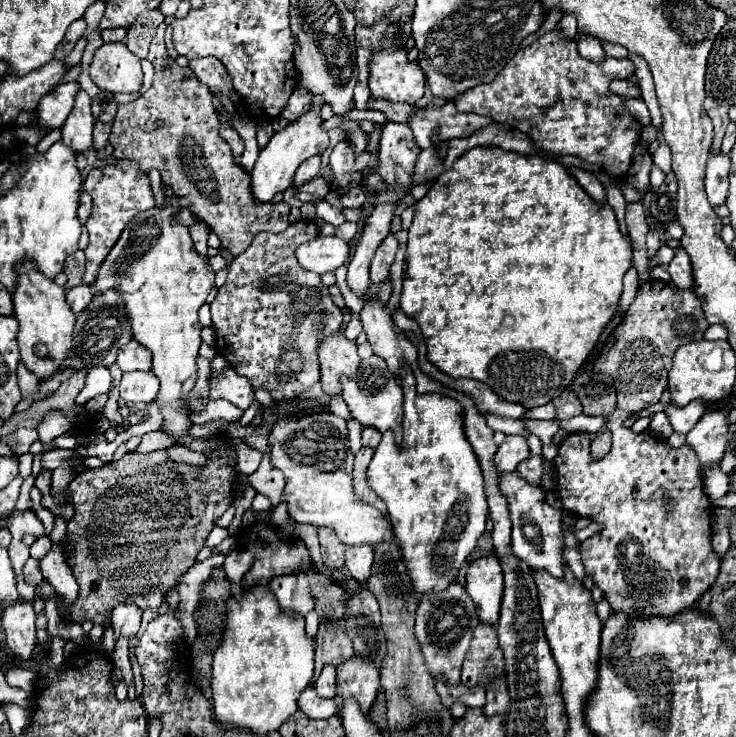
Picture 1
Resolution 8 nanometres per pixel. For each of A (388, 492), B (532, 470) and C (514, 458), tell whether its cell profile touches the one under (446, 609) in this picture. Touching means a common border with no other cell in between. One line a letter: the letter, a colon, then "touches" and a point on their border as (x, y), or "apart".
A: touches (440, 592)
B: apart
C: apart

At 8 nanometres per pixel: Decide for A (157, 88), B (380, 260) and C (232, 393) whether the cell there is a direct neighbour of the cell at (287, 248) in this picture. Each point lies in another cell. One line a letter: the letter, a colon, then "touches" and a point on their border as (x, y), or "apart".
A: touches (257, 234)
B: apart
C: touches (242, 375)

